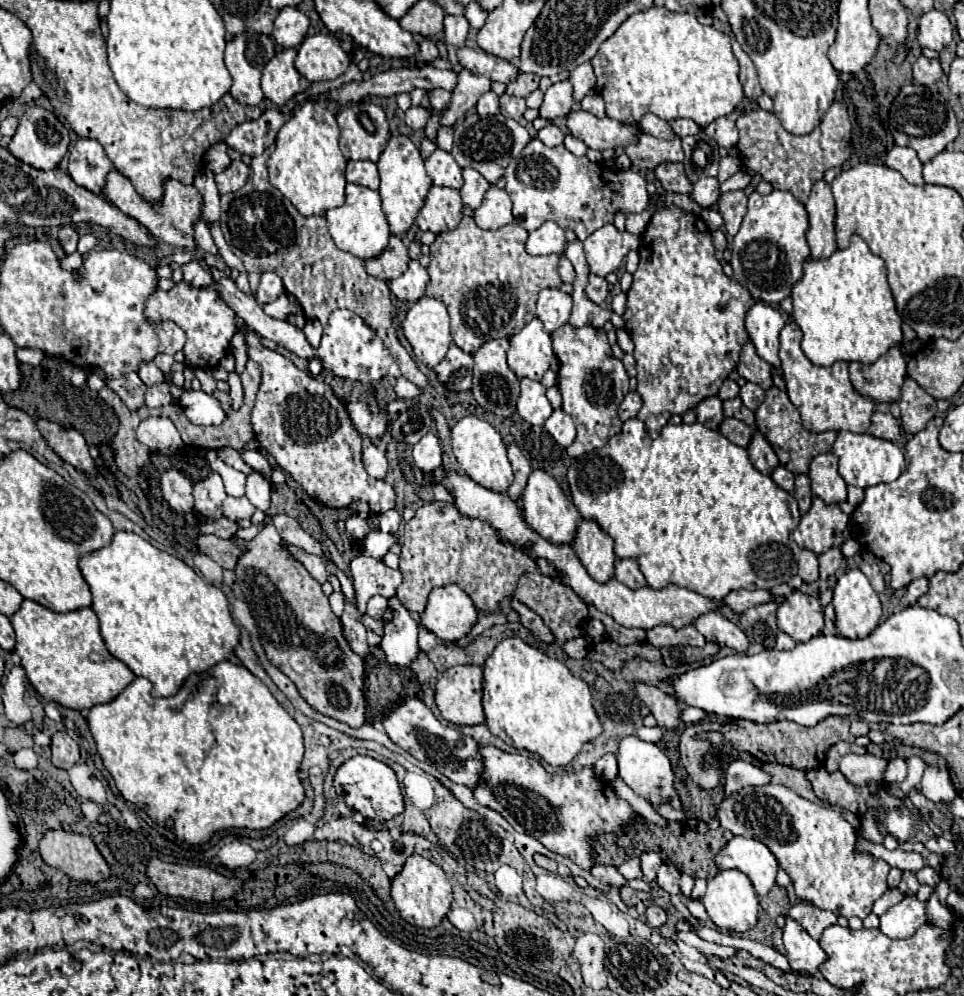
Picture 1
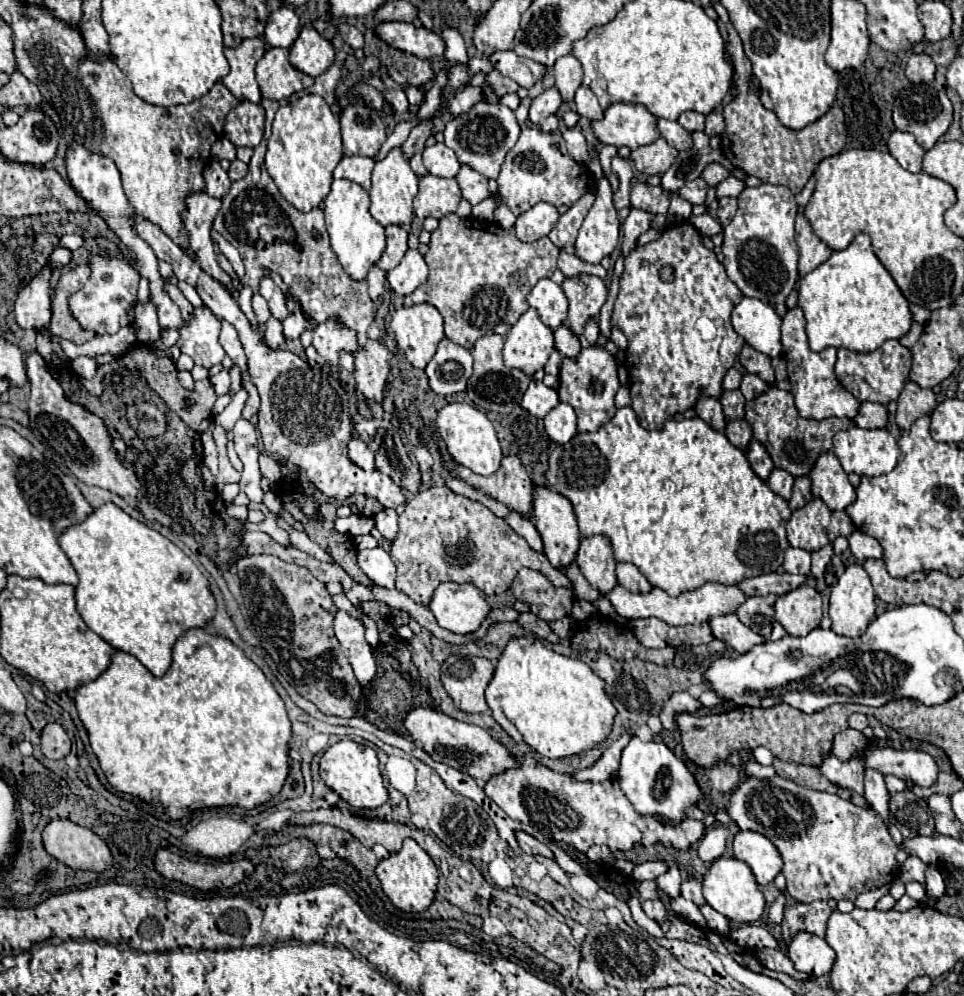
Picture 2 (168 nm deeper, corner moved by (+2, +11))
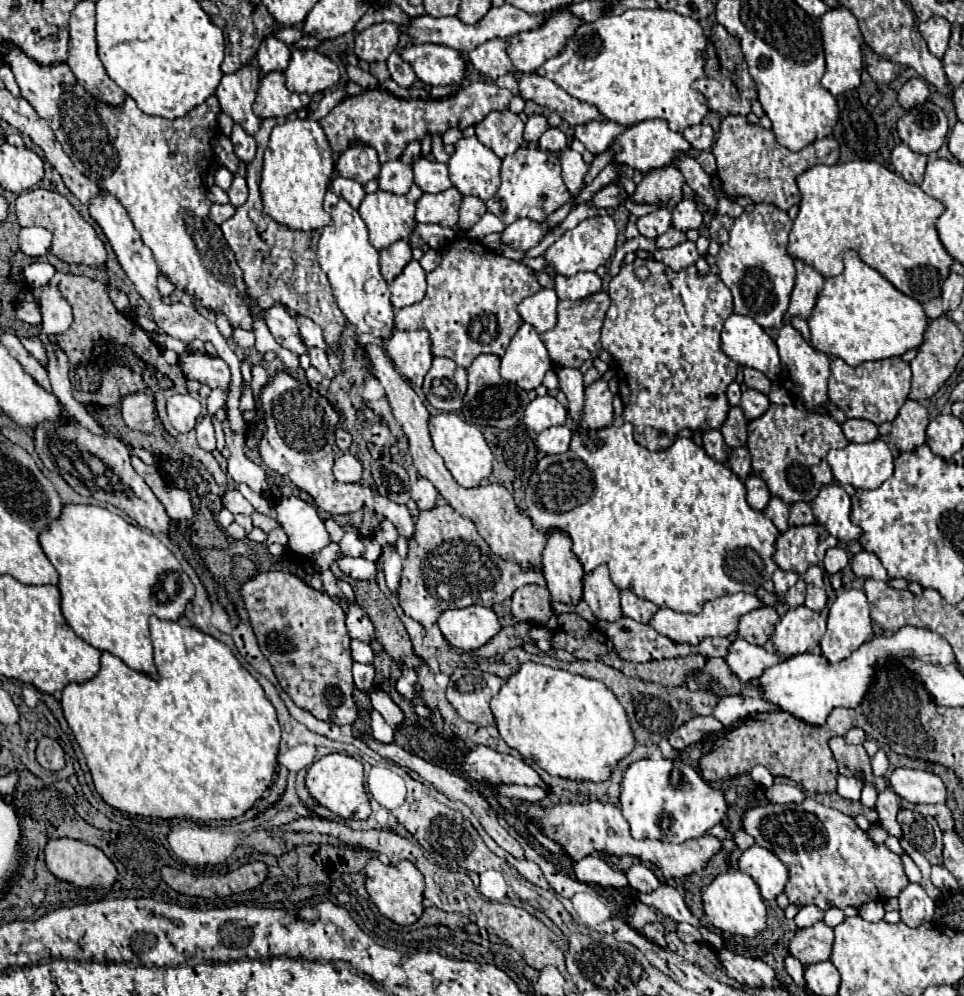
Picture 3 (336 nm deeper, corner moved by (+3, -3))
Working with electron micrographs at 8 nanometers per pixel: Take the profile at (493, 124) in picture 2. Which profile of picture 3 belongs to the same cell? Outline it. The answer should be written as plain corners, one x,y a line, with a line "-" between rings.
477,137
459,139
449,159
449,179
461,195
473,195
487,201
499,189
501,159

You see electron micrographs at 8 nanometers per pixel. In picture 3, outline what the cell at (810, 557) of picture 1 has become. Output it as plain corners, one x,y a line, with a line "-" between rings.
777,569
775,573
773,573
773,585
775,585
775,589
773,589
773,595
775,595
775,611
779,613
779,617
789,609
785,603
783,603
783,597
785,597
785,593
787,593
787,589
789,587
793,587
795,583
797,583
797,579
799,579
799,575
797,573
793,573
793,571
781,571
781,569

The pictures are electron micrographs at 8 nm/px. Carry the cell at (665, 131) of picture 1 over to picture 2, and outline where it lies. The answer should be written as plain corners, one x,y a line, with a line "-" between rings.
656,119
656,125
658,125
662,137
664,137
672,147
676,147
678,151
680,151
680,149
688,149
688,147
692,145
690,133
688,133
686,129
682,129
682,125
678,125
676,121

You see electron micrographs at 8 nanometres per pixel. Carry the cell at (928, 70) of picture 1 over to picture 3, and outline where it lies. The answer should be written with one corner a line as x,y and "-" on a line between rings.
917,77
917,79
909,79
909,81
899,89
899,93
897,93
897,101
899,101
899,105
901,105
905,111
913,109
913,107
919,105
919,103
925,103
927,97
929,97
927,83
925,83
923,79
919,79
919,77

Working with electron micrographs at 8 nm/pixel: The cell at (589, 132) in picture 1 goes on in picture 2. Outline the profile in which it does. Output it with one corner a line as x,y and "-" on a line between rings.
614,103
604,111
602,121
592,121
592,133
604,145
630,147
648,145
660,137
656,129
656,117
642,105

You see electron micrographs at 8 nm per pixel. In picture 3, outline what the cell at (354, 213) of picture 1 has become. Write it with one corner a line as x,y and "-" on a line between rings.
328,188
325,194
325,211
333,217
331,225
323,227
319,239
317,261
321,271
325,271
337,307
347,317
349,325
357,331
357,335
373,335
377,339
389,339
393,333
393,305
389,301
387,281
379,273
379,253
369,243
367,227
359,217
357,209
353,209
345,199
335,195

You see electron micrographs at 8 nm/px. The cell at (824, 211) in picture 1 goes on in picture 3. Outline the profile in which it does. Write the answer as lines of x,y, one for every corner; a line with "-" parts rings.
799,259
795,261
795,269
797,269
797,279
795,279
795,289
791,293
791,305
789,305
787,313
791,317
809,319
825,279
813,267
805,265

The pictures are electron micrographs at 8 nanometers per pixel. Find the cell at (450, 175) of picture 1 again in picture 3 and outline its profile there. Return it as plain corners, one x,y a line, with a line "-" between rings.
421,157
415,163
413,173
415,173
415,185
419,185
423,193
441,193
453,185
449,181
445,163
437,163
437,161
429,161

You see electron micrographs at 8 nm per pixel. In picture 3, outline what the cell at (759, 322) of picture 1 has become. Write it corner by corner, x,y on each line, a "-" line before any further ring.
737,313
727,317
721,331
721,349
735,363
753,367
771,381
781,369
775,341
751,317

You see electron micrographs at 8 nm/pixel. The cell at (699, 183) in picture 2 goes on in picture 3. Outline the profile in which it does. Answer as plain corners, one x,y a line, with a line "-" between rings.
679,201
677,207
673,209
673,227
679,231
689,231
689,229
699,229
703,223
703,217
697,209
695,201

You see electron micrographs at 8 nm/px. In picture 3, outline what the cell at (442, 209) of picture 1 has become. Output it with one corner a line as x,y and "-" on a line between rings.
449,187
447,191
441,191
437,195
423,193
417,201
417,221
419,223
435,223
441,227
455,227
459,219
459,207
461,207
463,195
455,187

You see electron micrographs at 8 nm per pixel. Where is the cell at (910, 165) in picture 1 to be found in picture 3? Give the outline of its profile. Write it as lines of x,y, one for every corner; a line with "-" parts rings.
899,143
893,153
891,153
891,163
895,167
895,171
909,183
919,185
923,181
923,173
925,173
925,165
927,165
927,157
913,153
909,149
909,145

